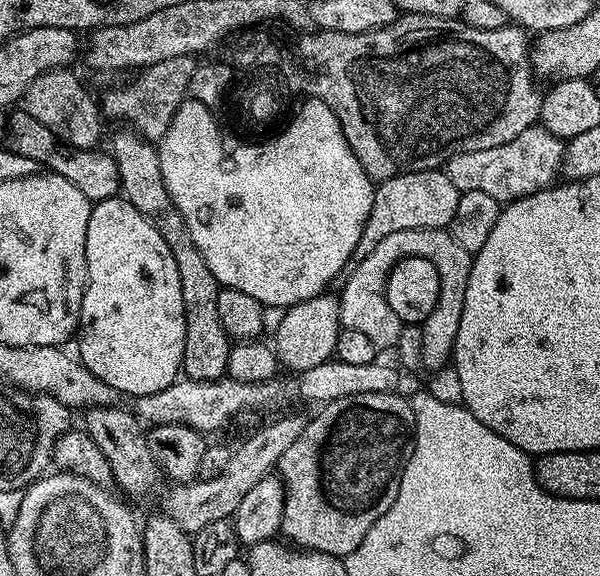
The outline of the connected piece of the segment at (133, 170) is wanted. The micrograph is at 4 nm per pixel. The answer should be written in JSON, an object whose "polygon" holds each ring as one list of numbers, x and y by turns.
{"polygon":[[130,129,119,130,123,131,116,133,110,150,117,161,122,198,132,203,158,229,169,253,173,253,173,261,177,261,177,277,181,277,181,297,187,322,182,374,197,381,222,379,227,375,233,340,221,325,221,316,217,313,217,293,220,288,217,277,213,277,213,269,205,265,201,249,193,245,193,237,189,237,189,229,177,205,173,205,169,189,165,189,165,177,161,177,161,161,156,144]]}

